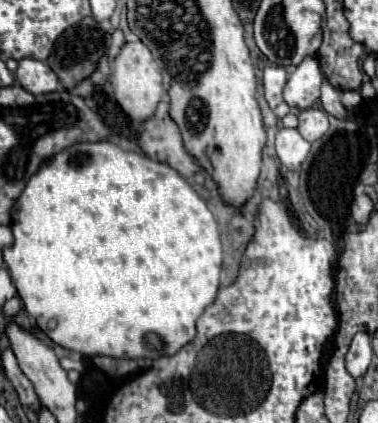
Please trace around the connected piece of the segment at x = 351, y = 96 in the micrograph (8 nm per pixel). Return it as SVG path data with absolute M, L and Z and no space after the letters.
M347 90L342 92L342 104L344 104L348 110L354 110L360 102L362 102L362 96L360 96L358 90Z

